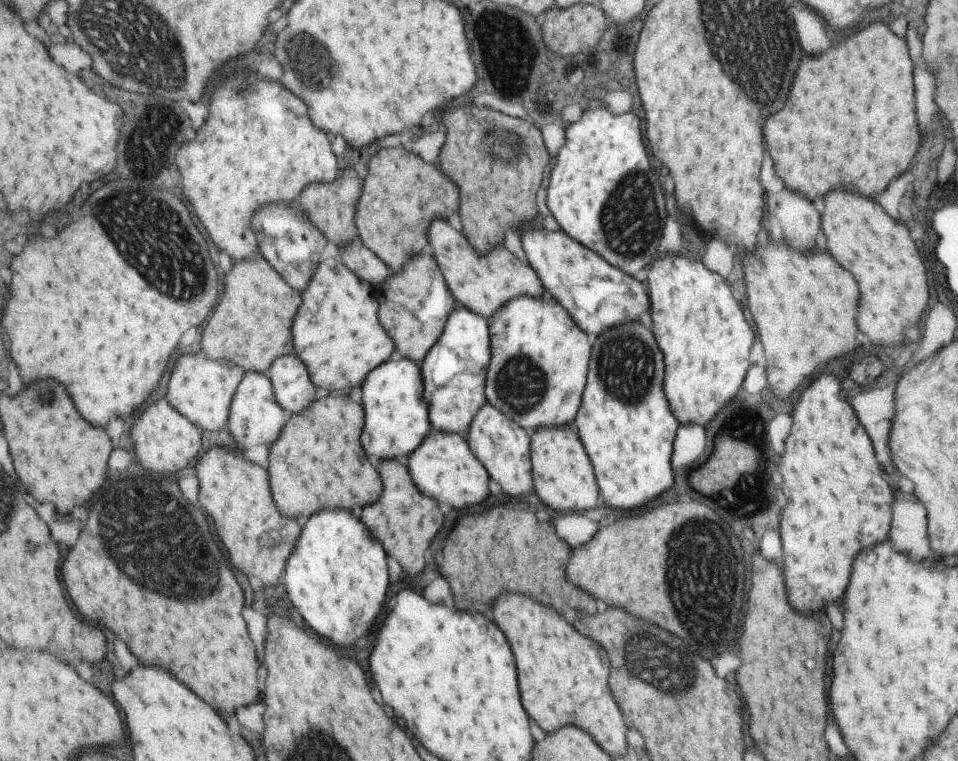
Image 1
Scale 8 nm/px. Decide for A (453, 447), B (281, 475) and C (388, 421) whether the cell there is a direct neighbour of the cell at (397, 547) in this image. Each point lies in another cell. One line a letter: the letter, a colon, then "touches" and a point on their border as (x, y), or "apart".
A: touches (416, 484)
B: touches (383, 488)
C: touches (392, 458)

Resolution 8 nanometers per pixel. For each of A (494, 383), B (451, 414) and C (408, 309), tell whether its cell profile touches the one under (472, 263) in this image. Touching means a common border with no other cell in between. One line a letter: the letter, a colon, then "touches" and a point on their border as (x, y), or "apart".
A: touches (514, 298)
B: touches (472, 311)
C: touches (444, 276)

